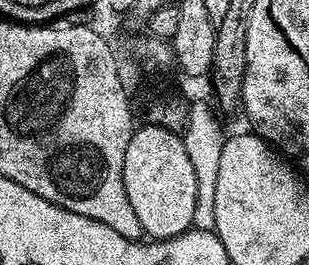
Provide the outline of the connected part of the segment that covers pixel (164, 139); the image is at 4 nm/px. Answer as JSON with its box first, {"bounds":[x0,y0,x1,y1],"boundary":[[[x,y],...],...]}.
{"bounds":[126,126,198,240],"boundary":[[[137,126],[130,137],[130,145],[126,145],[126,197],[149,240],[173,239],[192,227],[198,180],[194,177],[194,164],[186,153],[183,138],[170,128],[145,126]]]}

